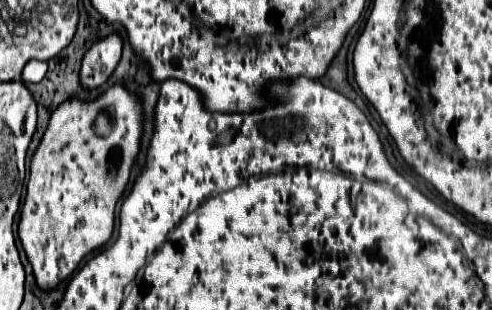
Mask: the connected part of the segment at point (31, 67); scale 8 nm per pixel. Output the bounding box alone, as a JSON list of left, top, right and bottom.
[23,60,47,84]

